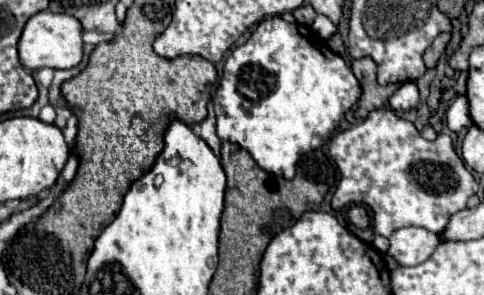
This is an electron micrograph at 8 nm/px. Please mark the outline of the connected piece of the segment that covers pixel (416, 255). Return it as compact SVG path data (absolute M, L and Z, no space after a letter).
M409 226L407 234L391 236L389 242L391 242L391 246L389 246L387 254L391 254L401 266L417 266L433 254L435 246L441 240L437 234L433 234L425 228Z

